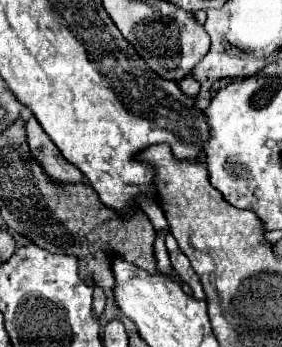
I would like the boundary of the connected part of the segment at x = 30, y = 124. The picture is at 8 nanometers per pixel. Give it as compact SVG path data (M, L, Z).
M31 117L27 121L25 131L27 131L27 145L29 145L33 159L39 163L43 173L53 183L69 185L69 183L83 181L83 173L77 167L73 167L71 163L67 163L67 159L63 159L63 155L55 147L55 143L51 143L51 139L47 139L47 133L43 133L39 123L35 123L35 117Z

